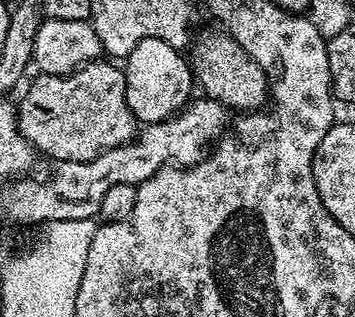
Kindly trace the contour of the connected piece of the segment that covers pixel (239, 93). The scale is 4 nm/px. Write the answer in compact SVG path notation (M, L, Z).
M227 32L212 33L200 41L206 49L206 59L192 59L190 66L195 84L209 100L222 102L234 111L256 111L263 108L270 95L270 81L265 68L249 56L245 49Z

